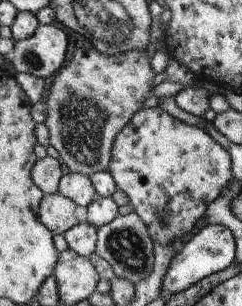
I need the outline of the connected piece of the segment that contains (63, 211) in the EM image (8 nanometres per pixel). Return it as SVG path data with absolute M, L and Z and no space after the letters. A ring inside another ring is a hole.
M57 192L54 194L43 194L36 209L38 222L53 235L62 234L65 230L78 224L74 215L76 205Z

